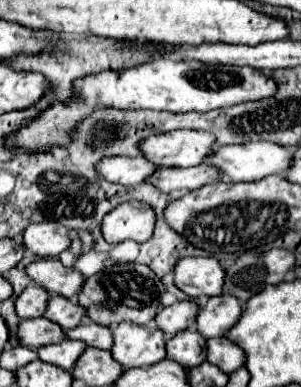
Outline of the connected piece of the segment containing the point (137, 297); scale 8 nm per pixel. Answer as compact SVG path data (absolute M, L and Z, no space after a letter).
M125 264L125 266L107 266L95 276L89 276L85 280L83 290L79 292L79 304L87 308L87 316L103 326L117 326L119 322L135 322L135 324L147 324L151 322L161 304L161 296L165 292L165 286L161 278L149 270L143 264Z

